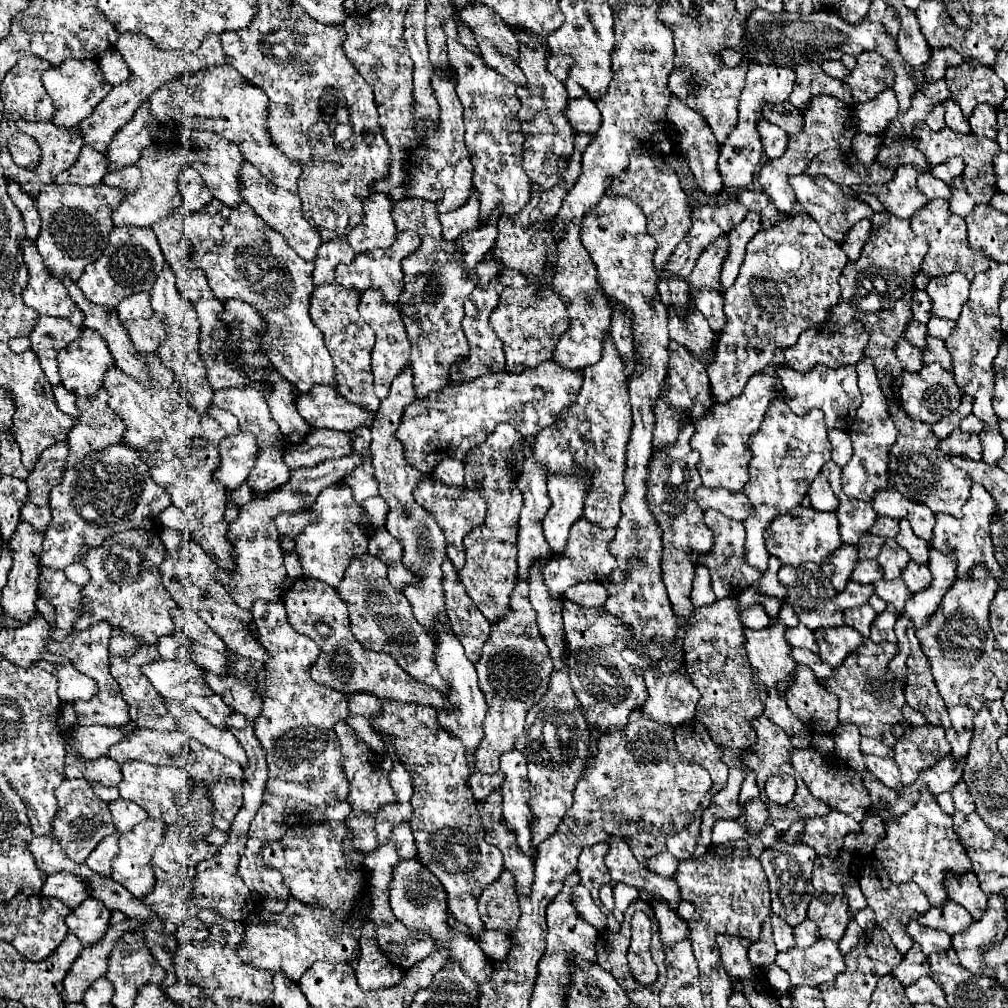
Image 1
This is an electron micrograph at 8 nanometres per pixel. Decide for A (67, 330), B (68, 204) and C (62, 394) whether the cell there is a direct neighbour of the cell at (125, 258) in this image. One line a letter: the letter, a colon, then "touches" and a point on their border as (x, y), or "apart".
A: apart
B: touches (99, 255)
C: apart

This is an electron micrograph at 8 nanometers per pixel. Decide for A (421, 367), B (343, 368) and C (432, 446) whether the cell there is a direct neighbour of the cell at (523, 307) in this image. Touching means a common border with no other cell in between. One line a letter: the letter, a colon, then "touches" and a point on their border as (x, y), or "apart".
A: apart
B: apart
C: touches (526, 369)

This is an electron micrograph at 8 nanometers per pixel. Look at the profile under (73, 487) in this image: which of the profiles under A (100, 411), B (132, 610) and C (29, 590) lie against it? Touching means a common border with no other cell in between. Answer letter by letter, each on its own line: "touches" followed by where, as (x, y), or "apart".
A: touches (93, 451)
B: touches (109, 536)
C: touches (42, 550)

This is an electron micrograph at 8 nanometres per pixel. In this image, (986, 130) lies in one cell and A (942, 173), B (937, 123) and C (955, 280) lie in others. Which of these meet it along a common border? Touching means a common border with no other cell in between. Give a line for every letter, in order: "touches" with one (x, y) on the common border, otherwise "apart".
A: apart
B: apart
C: apart

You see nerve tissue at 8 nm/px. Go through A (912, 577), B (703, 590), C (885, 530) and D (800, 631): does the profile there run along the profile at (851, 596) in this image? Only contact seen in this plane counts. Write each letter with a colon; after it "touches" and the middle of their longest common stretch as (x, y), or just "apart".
A: apart
B: apart
C: apart
D: apart

